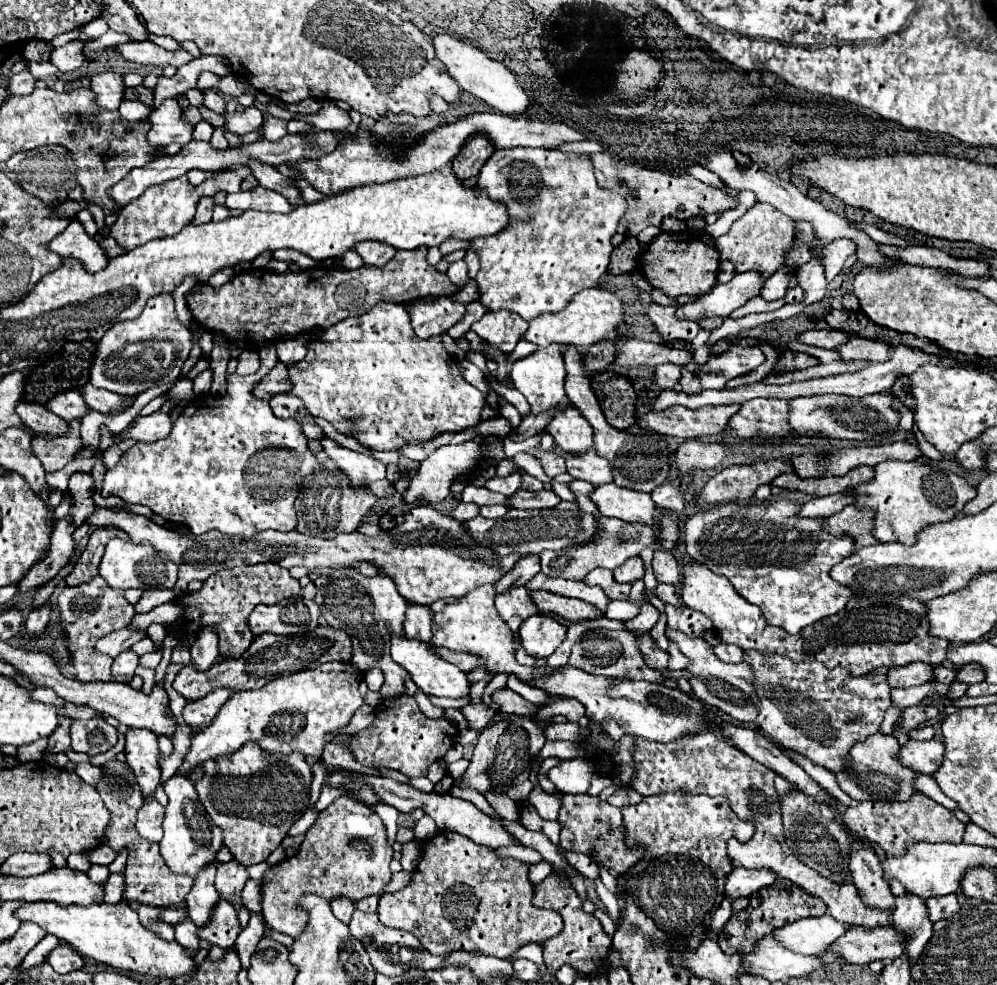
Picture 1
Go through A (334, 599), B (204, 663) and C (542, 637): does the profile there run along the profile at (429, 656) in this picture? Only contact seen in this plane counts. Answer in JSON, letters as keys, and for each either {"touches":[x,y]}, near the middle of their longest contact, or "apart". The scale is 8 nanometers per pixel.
{"A":{"touches":[391,656]},"B":"apart","C":"apart"}

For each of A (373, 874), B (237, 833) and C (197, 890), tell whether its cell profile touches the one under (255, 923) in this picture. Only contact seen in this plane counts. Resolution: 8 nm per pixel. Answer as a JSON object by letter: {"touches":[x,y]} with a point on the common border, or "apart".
{"A":{"touches":[263,919]},"B":"apart","C":"apart"}

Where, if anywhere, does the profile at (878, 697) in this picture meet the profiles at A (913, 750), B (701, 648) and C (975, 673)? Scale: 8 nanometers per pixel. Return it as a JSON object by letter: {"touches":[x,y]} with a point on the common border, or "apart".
{"A":"apart","B":{"touches":[753,689]},"C":"apart"}

